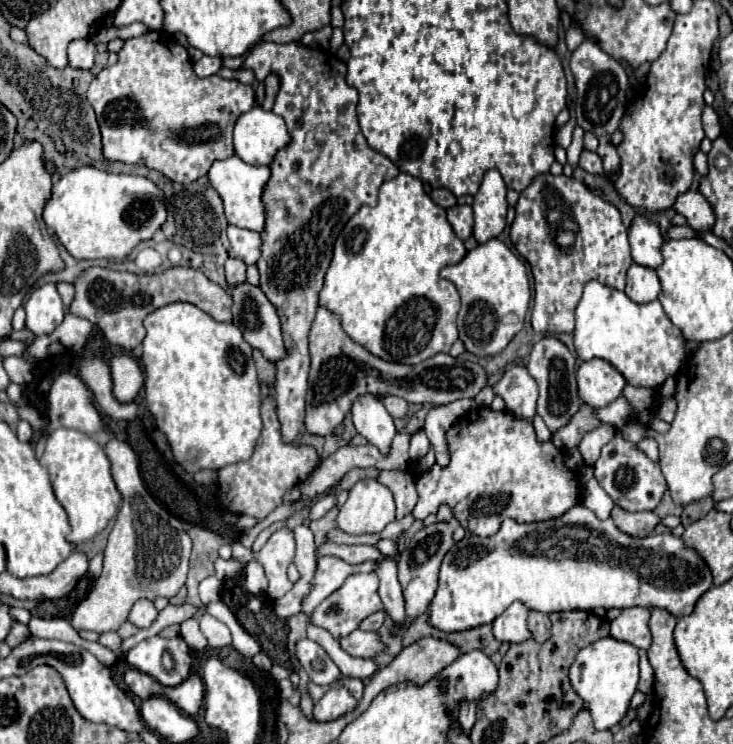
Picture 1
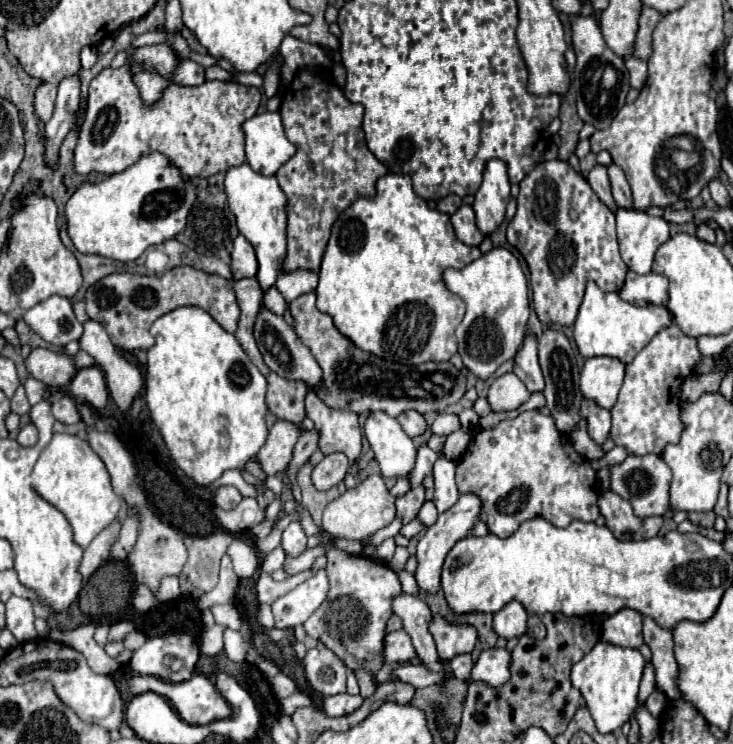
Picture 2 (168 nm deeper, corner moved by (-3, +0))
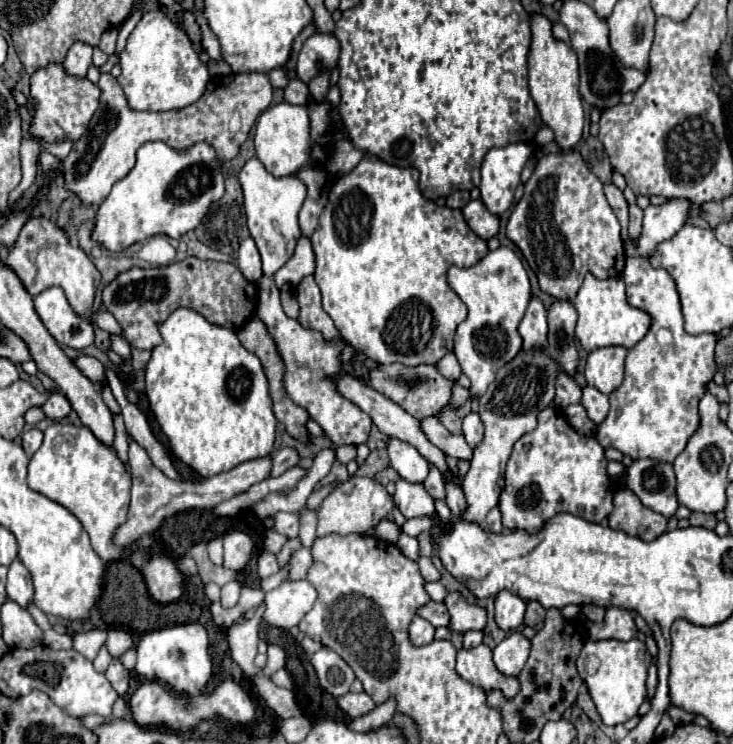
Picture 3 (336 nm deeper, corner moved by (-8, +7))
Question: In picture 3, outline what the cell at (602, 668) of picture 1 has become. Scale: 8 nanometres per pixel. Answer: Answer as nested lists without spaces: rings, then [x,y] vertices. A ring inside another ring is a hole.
[[[631,639],[631,641],[587,641],[579,659],[577,659],[577,671],[585,685],[589,687],[589,695],[603,719],[605,725],[619,725],[629,721],[637,715],[637,709],[647,697],[645,681],[647,681],[647,669],[651,665],[651,655],[643,641]]]

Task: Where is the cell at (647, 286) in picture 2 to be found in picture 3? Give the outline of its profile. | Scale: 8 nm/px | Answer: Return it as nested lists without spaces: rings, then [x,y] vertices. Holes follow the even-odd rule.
[[[627,257],[623,269],[623,281],[627,285],[627,301],[629,305],[643,309],[651,315],[653,325],[649,333],[629,349],[625,359],[625,381],[623,385],[609,395],[611,411],[609,417],[597,427],[595,439],[603,447],[615,447],[633,459],[655,459],[655,461],[673,461],[687,445],[687,439],[695,433],[699,425],[697,403],[705,393],[705,383],[713,379],[717,367],[713,361],[713,351],[717,343],[717,335],[703,333],[703,335],[689,335],[683,327],[683,313],[679,303],[679,293],[675,287],[673,277],[665,269],[655,269],[649,259],[645,257]]]

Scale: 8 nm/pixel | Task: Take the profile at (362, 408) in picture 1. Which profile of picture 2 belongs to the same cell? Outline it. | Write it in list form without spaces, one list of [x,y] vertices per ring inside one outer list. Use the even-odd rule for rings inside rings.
[[[370,412],[364,434],[372,446],[384,478],[404,478],[414,470],[416,452],[412,438],[400,428],[396,418],[384,412]]]

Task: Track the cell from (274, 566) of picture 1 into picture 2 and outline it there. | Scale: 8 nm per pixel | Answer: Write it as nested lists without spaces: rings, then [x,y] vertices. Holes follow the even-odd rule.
[[[234,538],[234,542],[226,548],[226,554],[232,560],[232,568],[238,578],[250,578],[260,566],[260,558],[252,546],[248,546],[242,538]]]

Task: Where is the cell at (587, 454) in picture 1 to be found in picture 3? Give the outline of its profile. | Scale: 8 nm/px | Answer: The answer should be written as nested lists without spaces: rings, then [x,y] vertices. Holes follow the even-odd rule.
[[[589,385],[583,387],[581,403],[587,409],[587,415],[595,425],[601,425],[605,421],[605,417],[609,415],[609,397],[603,395],[601,391],[597,391],[595,387],[589,387]]]

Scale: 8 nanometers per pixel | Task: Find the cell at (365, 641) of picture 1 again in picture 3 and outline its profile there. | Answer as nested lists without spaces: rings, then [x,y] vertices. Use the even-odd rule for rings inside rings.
[[[415,617],[409,625],[409,639],[415,647],[429,645],[433,641],[433,633],[435,633],[435,627],[421,617]]]

